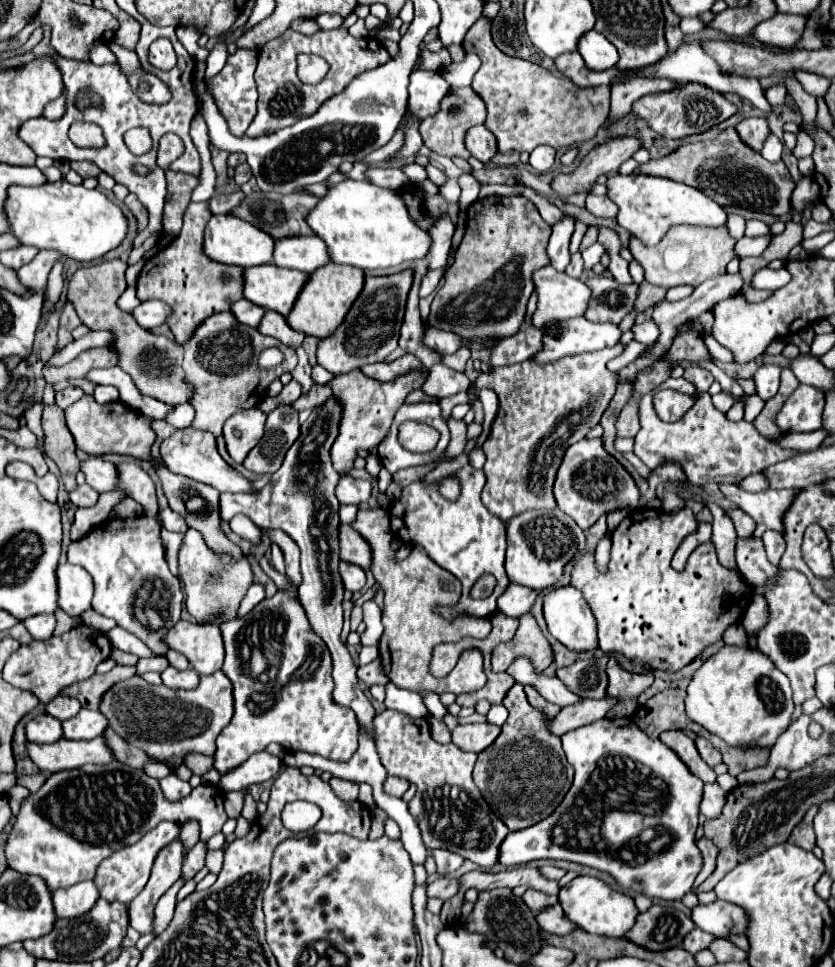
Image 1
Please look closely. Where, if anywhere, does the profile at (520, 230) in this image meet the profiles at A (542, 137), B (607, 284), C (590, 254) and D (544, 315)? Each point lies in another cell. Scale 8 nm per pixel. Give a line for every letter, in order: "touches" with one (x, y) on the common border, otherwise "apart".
A: apart
B: apart
C: apart
D: touches (533, 273)

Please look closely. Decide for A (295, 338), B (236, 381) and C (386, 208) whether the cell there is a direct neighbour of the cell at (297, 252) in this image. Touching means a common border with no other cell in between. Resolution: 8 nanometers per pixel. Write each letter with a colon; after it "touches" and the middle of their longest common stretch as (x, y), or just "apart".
A: apart
B: apart
C: touches (324, 245)

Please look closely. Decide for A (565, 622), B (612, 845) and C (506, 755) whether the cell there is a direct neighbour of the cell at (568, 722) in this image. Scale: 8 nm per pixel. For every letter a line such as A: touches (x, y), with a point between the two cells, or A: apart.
A: apart
B: touches (583, 725)
C: touches (551, 730)

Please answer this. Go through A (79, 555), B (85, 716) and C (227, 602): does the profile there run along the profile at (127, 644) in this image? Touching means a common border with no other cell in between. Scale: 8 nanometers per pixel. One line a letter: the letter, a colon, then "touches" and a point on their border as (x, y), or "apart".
A: touches (139, 639)
B: apart
C: apart

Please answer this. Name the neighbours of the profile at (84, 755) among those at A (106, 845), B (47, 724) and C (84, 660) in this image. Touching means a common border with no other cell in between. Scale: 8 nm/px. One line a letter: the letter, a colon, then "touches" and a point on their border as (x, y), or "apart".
A: touches (79, 766)
B: touches (44, 743)
C: apart

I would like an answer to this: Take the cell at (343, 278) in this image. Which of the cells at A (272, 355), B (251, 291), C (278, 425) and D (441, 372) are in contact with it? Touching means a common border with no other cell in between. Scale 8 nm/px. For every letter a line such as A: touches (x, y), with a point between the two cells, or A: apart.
A: apart
B: touches (296, 296)
C: apart
D: apart

